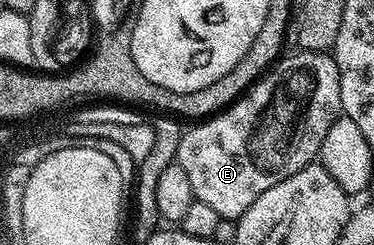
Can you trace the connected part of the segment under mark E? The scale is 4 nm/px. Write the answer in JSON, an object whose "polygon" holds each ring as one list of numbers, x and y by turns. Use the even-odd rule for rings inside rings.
{"polygon":[[296,52,292,57,284,56,276,61,270,72,260,77,235,104,230,105,221,113,216,113,214,117,208,117,192,124,195,126,192,129,188,128,183,134,179,144,177,164,185,167,185,172,189,175,189,183,193,183,195,200,209,203,209,207,213,207,213,211,217,211,220,219,227,219,227,217,238,219,245,211,249,211,249,207,253,207,253,203,257,203,257,199,261,199,261,195,265,195,265,191,269,191,269,187,277,187,277,183,281,183,281,179,289,179,289,175,297,175,297,171,312,164,318,158,319,148,329,127,333,127,333,123,341,116,341,83,339,82,339,68,334,56,330,52]]}

